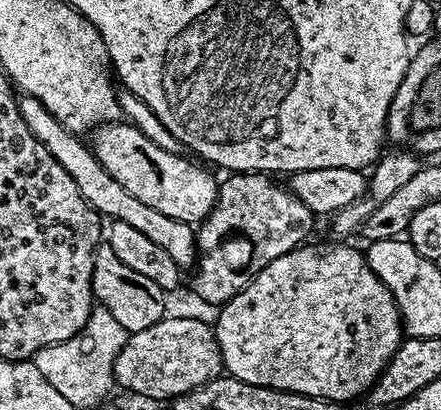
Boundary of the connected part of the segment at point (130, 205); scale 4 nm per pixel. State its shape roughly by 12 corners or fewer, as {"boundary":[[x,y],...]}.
{"boundary":[[30,94],[18,111],[98,215],[144,232],[180,268],[195,265],[191,223],[140,204]]}

